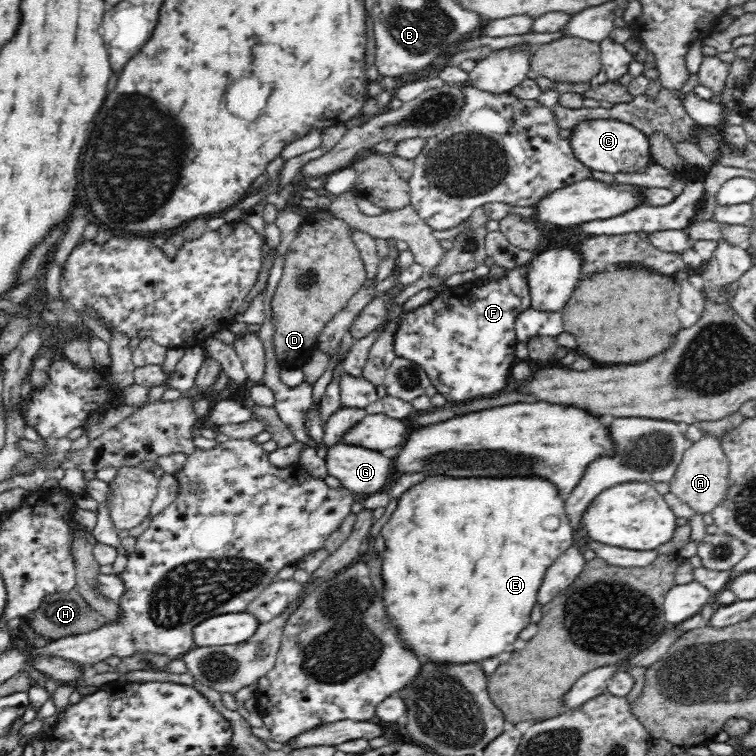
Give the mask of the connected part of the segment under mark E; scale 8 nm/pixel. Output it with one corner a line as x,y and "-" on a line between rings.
450,476
426,477
421,482
408,488
397,500
396,509
389,520
382,526
384,538
384,598
390,614
402,628
404,640
416,650
418,656
426,656
436,663
471,663
486,656
496,656
500,652
512,652
518,634
528,626
530,612
537,603
537,592
549,566
552,566
565,550
572,546
574,527
570,524
565,511
565,497
556,484
542,476
513,476
504,478
456,478

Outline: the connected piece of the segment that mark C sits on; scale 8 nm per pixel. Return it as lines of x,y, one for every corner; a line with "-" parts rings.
592,119
583,120
574,125
568,138
574,156
591,170
616,174
616,172
634,172
647,167
651,155
646,134
619,120

